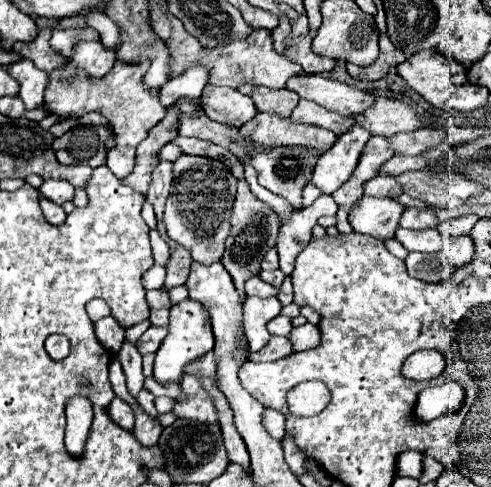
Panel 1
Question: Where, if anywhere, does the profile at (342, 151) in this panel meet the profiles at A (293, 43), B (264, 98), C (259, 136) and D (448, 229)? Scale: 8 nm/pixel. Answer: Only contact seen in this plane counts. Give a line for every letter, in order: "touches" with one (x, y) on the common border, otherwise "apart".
A: apart
B: apart
C: touches (331, 146)
D: apart

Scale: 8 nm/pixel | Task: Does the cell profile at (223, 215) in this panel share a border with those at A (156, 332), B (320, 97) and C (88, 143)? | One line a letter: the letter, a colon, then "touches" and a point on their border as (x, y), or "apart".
A: apart
B: apart
C: apart

